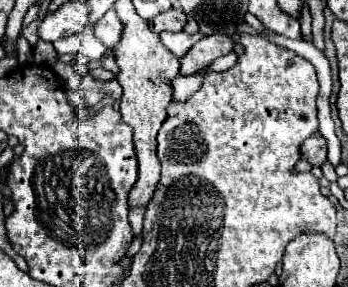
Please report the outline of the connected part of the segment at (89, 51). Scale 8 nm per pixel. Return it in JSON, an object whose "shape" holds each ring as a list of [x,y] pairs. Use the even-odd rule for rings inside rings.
{"shape":[[[88,27],[82,36],[82,54],[89,60],[99,60],[106,52],[104,45],[94,37],[92,29]]]}

